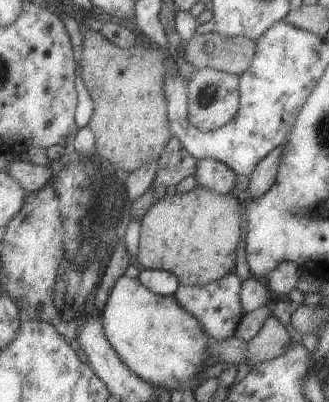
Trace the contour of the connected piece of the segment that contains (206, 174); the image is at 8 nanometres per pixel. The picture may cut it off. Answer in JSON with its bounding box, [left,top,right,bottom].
[193,158,236,194]

